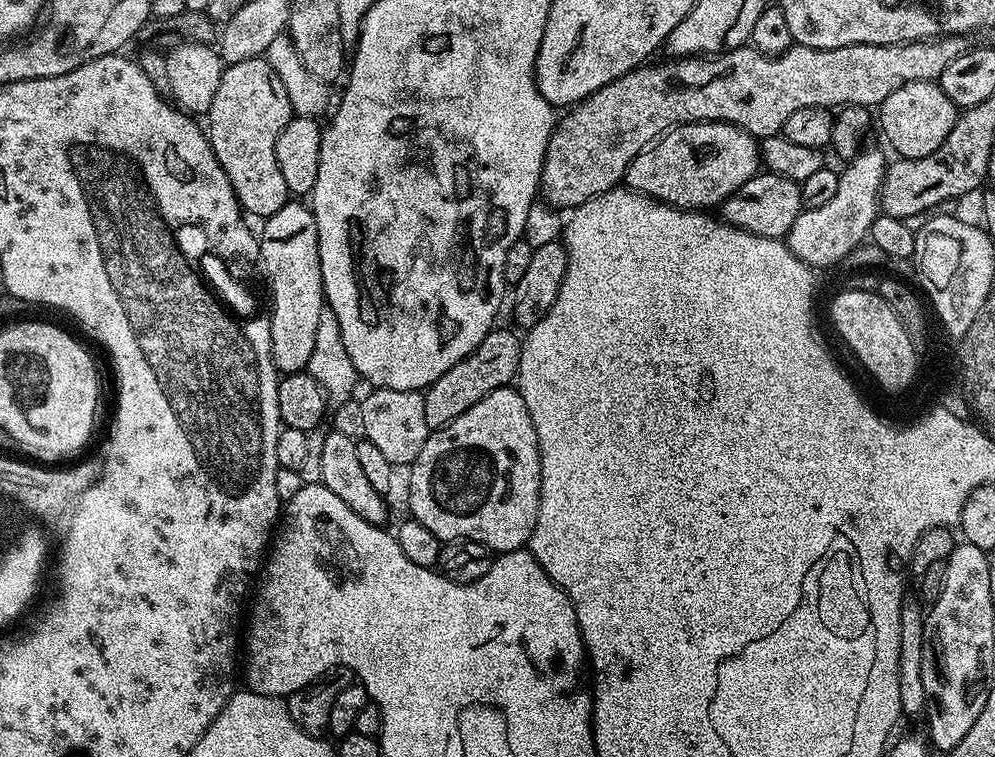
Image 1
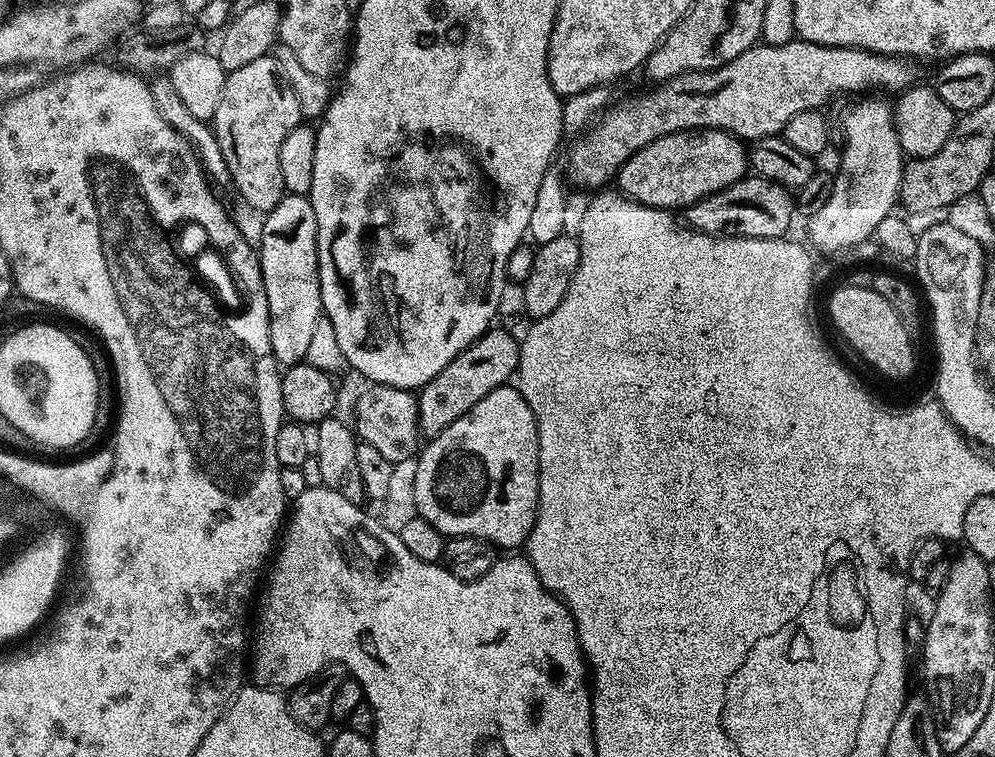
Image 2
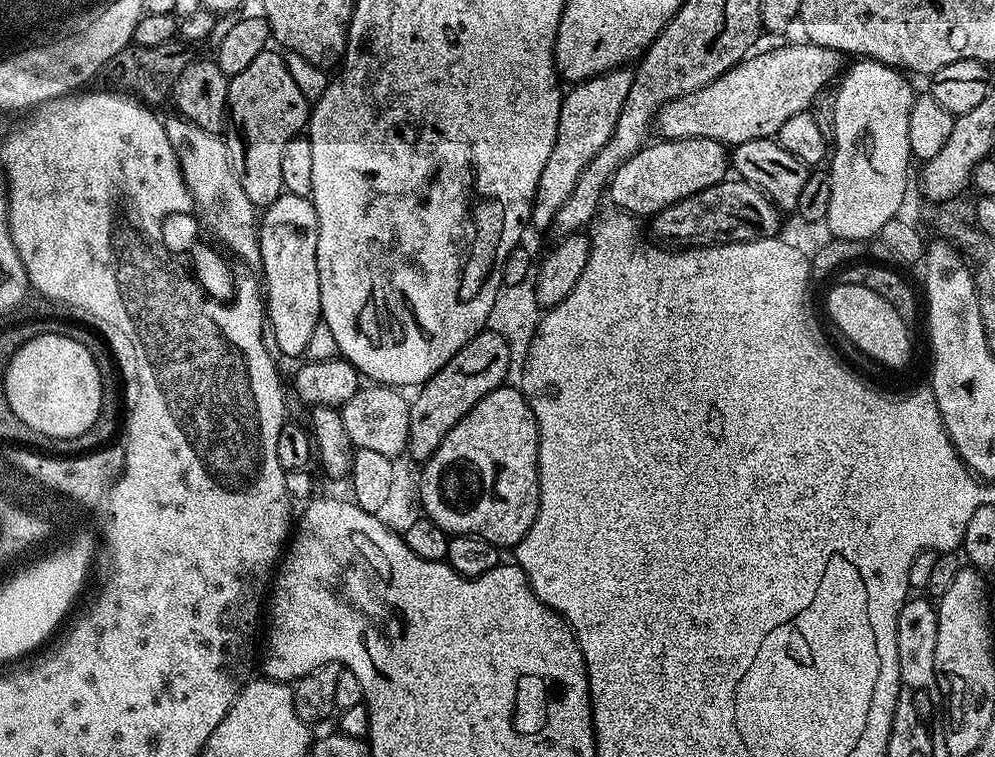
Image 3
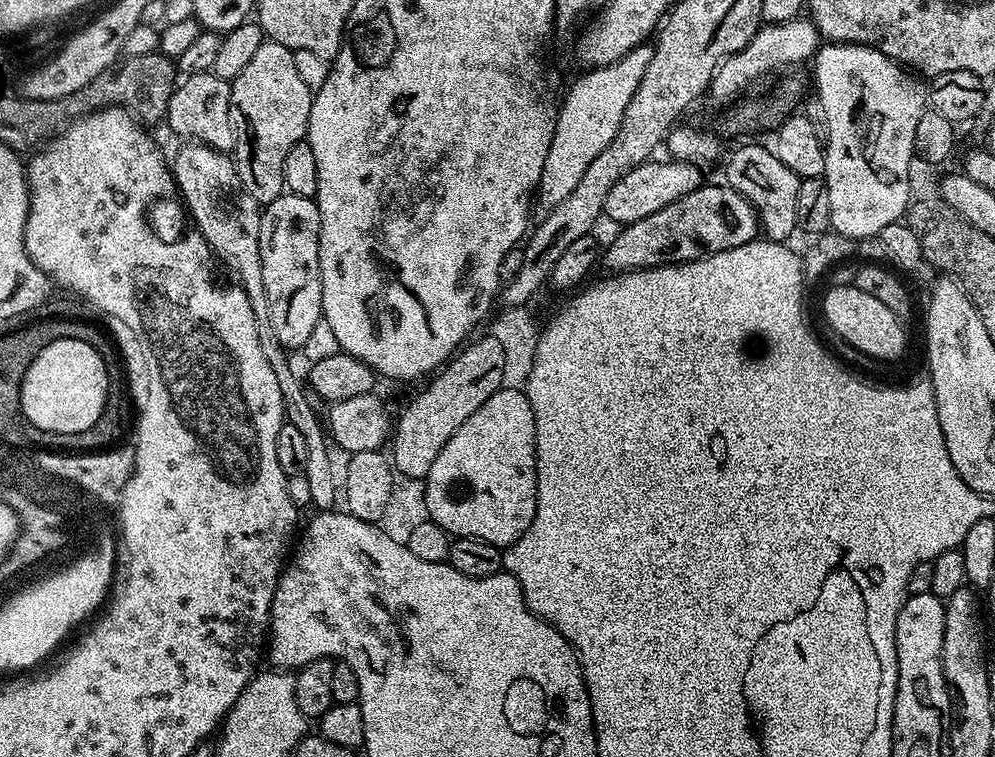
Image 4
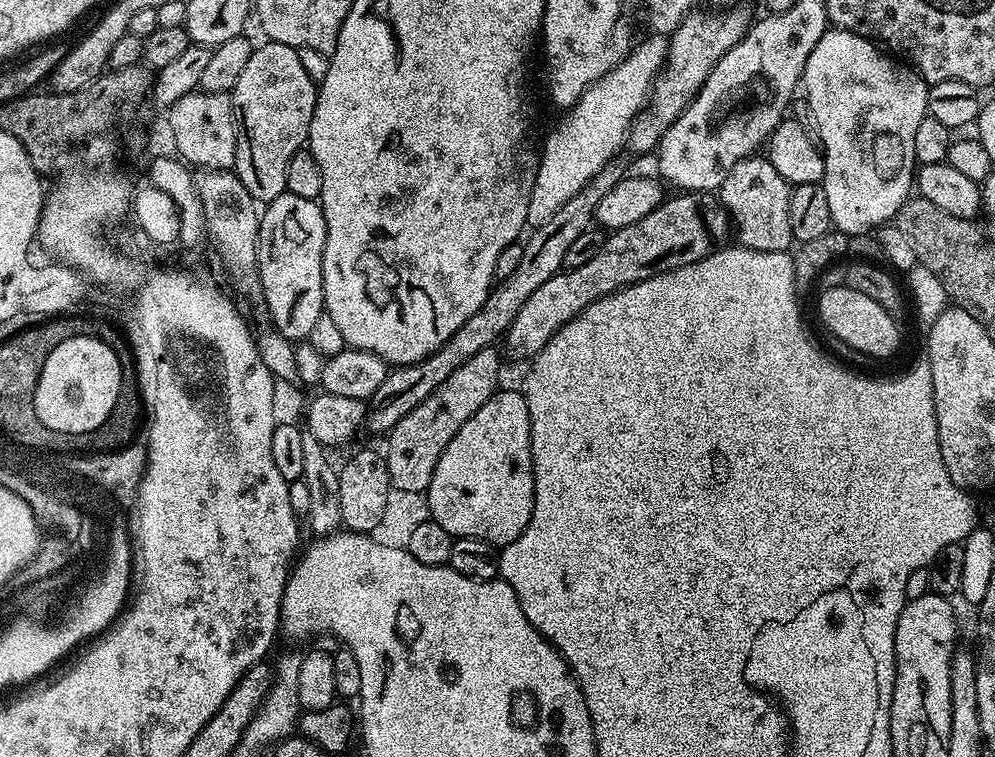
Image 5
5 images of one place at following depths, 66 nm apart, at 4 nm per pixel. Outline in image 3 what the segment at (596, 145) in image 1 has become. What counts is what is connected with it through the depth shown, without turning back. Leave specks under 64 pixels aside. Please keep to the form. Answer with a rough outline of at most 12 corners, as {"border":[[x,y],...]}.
{"border":[[801,42],[745,56],[665,104],[655,131],[767,140],[842,72]]}

